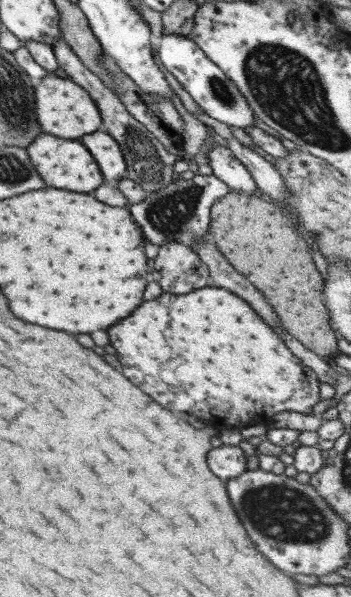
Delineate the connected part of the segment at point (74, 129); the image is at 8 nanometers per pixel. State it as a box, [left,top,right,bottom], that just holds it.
[34,74,102,139]

